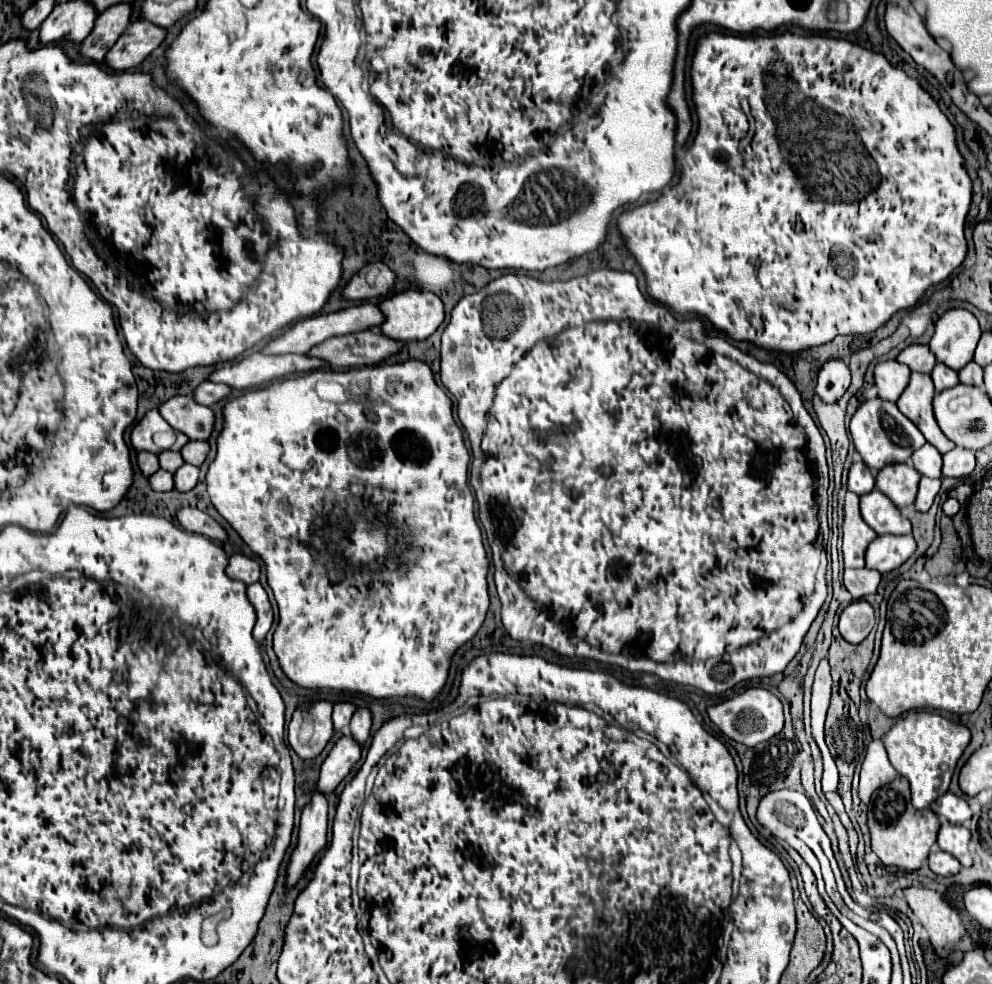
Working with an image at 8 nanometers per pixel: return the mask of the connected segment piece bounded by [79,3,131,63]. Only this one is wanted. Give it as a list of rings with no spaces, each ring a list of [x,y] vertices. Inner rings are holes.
[[[127,3],[113,5],[111,9],[99,13],[95,19],[95,27],[79,45],[79,55],[95,63],[101,63],[107,49],[111,49],[111,45],[121,37],[123,29],[129,23],[129,17],[131,17],[131,7]]]

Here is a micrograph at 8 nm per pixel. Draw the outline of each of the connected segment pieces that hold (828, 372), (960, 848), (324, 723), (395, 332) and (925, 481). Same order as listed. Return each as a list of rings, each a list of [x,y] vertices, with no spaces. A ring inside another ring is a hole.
[[[831,359],[819,371],[815,393],[823,403],[835,403],[843,397],[849,383],[851,383],[851,373],[847,369],[847,363],[841,359]]]
[[[941,823],[941,829],[939,829],[939,837],[937,837],[937,845],[951,853],[953,857],[959,859],[959,863],[963,867],[969,867],[971,865],[971,855],[969,855],[969,839],[971,839],[971,833],[967,827],[963,825],[951,825],[951,823]]]
[[[317,701],[307,709],[297,709],[287,727],[287,739],[291,749],[301,761],[315,759],[333,737],[329,701]]]
[[[417,289],[399,291],[399,293],[393,293],[391,297],[383,299],[377,307],[383,309],[383,317],[385,317],[385,321],[379,325],[379,331],[385,337],[395,339],[395,341],[403,341],[403,343],[427,339],[429,335],[433,335],[433,331],[445,319],[441,299],[437,295],[433,295],[433,293],[429,293],[429,291],[417,291]]]
[[[921,477],[921,483],[919,483],[919,493],[917,493],[917,499],[913,503],[915,511],[919,513],[927,513],[933,505],[933,499],[935,495],[939,493],[939,487],[941,487],[941,479],[929,479],[929,477]]]

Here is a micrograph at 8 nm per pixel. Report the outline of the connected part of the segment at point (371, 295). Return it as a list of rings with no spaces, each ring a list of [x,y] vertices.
[[[371,263],[351,277],[351,281],[341,291],[341,297],[349,301],[367,301],[385,297],[393,287],[393,283],[395,273],[385,263]]]

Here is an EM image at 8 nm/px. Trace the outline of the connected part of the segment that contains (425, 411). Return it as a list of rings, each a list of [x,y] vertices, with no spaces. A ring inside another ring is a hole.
[[[407,359],[407,361],[399,361],[399,363],[381,363],[381,365],[375,365],[375,367],[363,367],[363,369],[359,369],[359,368],[356,368],[356,369],[351,369],[351,371],[339,371],[339,373],[337,373],[337,371],[311,371],[311,373],[305,373],[305,374],[304,374],[304,375],[301,375],[301,377],[293,377],[293,379],[283,379],[283,381],[275,381],[275,383],[271,383],[271,385],[267,385],[267,387],[261,387],[261,389],[255,389],[255,391],[247,391],[247,393],[245,393],[245,395],[239,395],[239,397],[235,397],[235,399],[231,399],[231,401],[227,401],[227,403],[225,403],[225,407],[223,407],[223,429],[221,429],[221,433],[219,433],[219,437],[217,437],[217,455],[215,455],[215,459],[213,459],[213,463],[211,463],[211,465],[209,465],[209,469],[207,469],[207,475],[205,475],[205,485],[207,485],[207,493],[209,493],[209,497],[211,497],[211,503],[213,503],[213,505],[215,505],[215,509],[217,509],[217,511],[219,511],[219,513],[221,513],[221,515],[223,515],[223,517],[225,517],[225,519],[227,519],[227,523],[229,523],[229,525],[231,525],[231,527],[233,527],[233,529],[235,529],[235,531],[237,531],[237,533],[239,533],[239,535],[241,535],[241,539],[243,539],[243,541],[245,541],[245,543],[247,543],[247,545],[249,545],[249,549],[251,549],[251,551],[253,551],[253,553],[255,553],[255,555],[259,555],[259,557],[261,557],[261,561],[263,561],[263,563],[265,563],[265,571],[267,571],[267,583],[269,583],[269,587],[271,587],[271,591],[273,591],[273,595],[275,595],[275,601],[277,601],[277,605],[279,605],[279,625],[277,625],[277,629],[275,629],[275,633],[273,633],[273,651],[275,651],[275,655],[277,655],[277,661],[279,661],[279,665],[281,665],[281,669],[283,669],[283,673],[285,673],[285,675],[287,675],[287,677],[289,677],[289,679],[291,679],[291,681],[293,681],[293,683],[295,683],[295,685],[297,685],[297,687],[303,687],[303,689],[333,689],[333,691],[349,691],[349,693],[359,693],[359,695],[365,695],[365,697],[371,697],[371,699],[397,699],[397,697],[415,697],[415,699],[421,699],[421,701],[433,701],[433,699],[435,699],[435,697],[437,697],[437,695],[439,695],[439,693],[441,693],[441,689],[443,689],[443,685],[445,685],[445,683],[447,683],[447,675],[449,675],[449,667],[451,667],[451,657],[453,657],[453,655],[455,655],[455,651],[457,651],[457,649],[459,649],[459,647],[461,647],[461,645],[465,645],[465,643],[467,643],[467,641],[469,641],[469,639],[473,639],[473,637],[475,637],[475,633],[477,633],[477,631],[479,631],[479,629],[481,629],[481,625],[483,625],[483,621],[485,621],[485,615],[487,615],[487,611],[489,611],[489,591],[487,591],[487,571],[489,571],[489,559],[487,559],[487,553],[486,553],[486,550],[485,550],[485,545],[483,545],[483,537],[482,537],[482,533],[481,533],[481,530],[480,530],[480,527],[479,527],[479,525],[477,525],[477,521],[475,521],[475,507],[473,507],[473,503],[475,503],[475,497],[473,497],[473,490],[472,490],[472,489],[471,489],[471,487],[469,487],[469,468],[470,468],[470,465],[471,465],[471,462],[472,462],[472,455],[471,455],[471,457],[469,457],[469,452],[470,452],[470,451],[467,451],[467,447],[465,447],[465,443],[463,443],[463,439],[464,439],[464,431],[463,431],[463,433],[461,433],[461,429],[459,429],[459,425],[457,425],[457,423],[455,423],[455,419],[453,419],[453,411],[451,411],[451,409],[453,409],[453,403],[451,403],[451,399],[449,399],[449,397],[447,397],[447,393],[445,393],[445,391],[443,391],[443,389],[441,389],[441,387],[439,387],[439,385],[437,385],[437,383],[435,383],[435,377],[433,377],[433,371],[431,371],[431,367],[429,367],[429,365],[427,365],[427,363],[423,363],[423,361],[417,361],[417,359]],[[369,511],[373,511],[373,512],[374,512],[374,514],[373,514],[373,519],[374,519],[374,521],[376,521],[376,522],[377,522],[377,523],[378,523],[378,524],[379,524],[379,525],[381,525],[381,527],[377,527],[377,525],[375,525],[375,523],[373,523],[373,521],[371,521],[371,519],[369,519],[369,515],[367,515],[367,513],[369,513]],[[387,516],[388,516],[388,517],[389,517],[389,518],[391,518],[391,519],[392,519],[392,520],[393,520],[393,521],[394,521],[394,523],[399,523],[399,525],[403,525],[403,523],[405,523],[405,525],[407,525],[407,527],[409,527],[409,535],[411,535],[411,545],[409,545],[409,535],[407,535],[407,531],[405,531],[405,527],[401,527],[401,531],[403,531],[403,533],[401,533],[401,535],[397,535],[397,533],[393,533],[393,525],[391,525],[391,523],[393,523],[393,521],[389,521],[389,519],[387,519],[387,518],[386,518],[386,517],[387,517]],[[317,518],[320,518],[320,519],[322,519],[322,520],[325,520],[325,523],[323,523],[323,525],[321,525],[321,533],[323,533],[323,539],[325,539],[325,549],[327,549],[327,551],[329,551],[329,553],[331,553],[331,555],[333,555],[333,559],[335,559],[335,561],[333,561],[333,565],[335,565],[335,569],[337,569],[337,571],[344,571],[344,572],[343,572],[343,575],[344,575],[344,581],[343,581],[343,582],[342,582],[342,583],[339,583],[339,585],[333,585],[333,583],[331,583],[331,579],[329,579],[329,577],[327,577],[327,565],[323,565],[323,561],[327,561],[327,557],[323,557],[323,553],[311,553],[311,551],[309,551],[309,549],[307,549],[307,545],[305,545],[305,543],[307,543],[307,541],[309,541],[309,539],[311,539],[311,533],[313,533],[313,531],[311,531],[311,525],[313,525],[313,521],[315,521],[315,520],[316,520],[316,519],[317,519]],[[407,549],[409,549],[409,553],[407,553],[407,555],[409,555],[409,557],[413,557],[413,563],[411,563],[411,565],[409,565],[409,569],[407,569],[407,571],[401,571],[401,573],[393,573],[393,575],[392,575],[392,574],[391,574],[391,572],[390,572],[390,571],[387,571],[387,570],[384,570],[384,571],[383,571],[383,567],[389,567],[389,569],[391,569],[391,571],[399,571],[399,565],[395,565],[395,561],[397,561],[397,562],[398,562],[398,561],[399,561],[399,560],[400,560],[400,557],[401,557],[401,555],[403,555],[403,553],[405,553],[405,551],[407,551]],[[347,569],[351,569],[351,573],[355,573],[355,575],[348,575],[348,574],[347,574],[347,572],[346,572],[346,571],[347,571]],[[364,575],[371,575],[371,576],[370,576],[370,577],[371,577],[371,580],[370,580],[370,581],[369,581],[369,583],[368,583],[368,584],[367,584],[367,585],[364,585]]]

